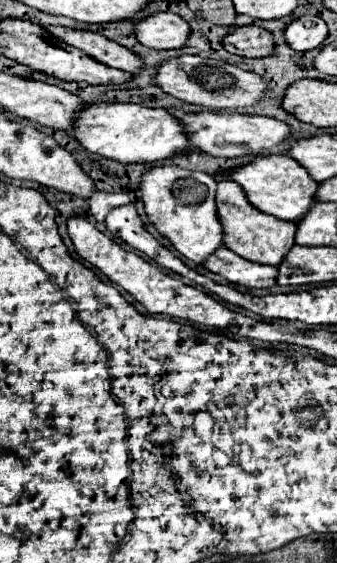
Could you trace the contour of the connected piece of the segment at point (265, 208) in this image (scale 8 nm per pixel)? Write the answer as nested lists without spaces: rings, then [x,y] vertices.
[[[257,156],[249,164],[243,164],[241,168],[233,170],[231,180],[241,184],[249,202],[255,208],[281,220],[299,222],[317,202],[315,192],[319,188],[319,182],[315,182],[309,172],[291,156]]]

